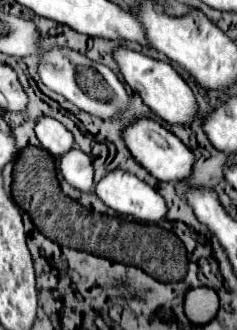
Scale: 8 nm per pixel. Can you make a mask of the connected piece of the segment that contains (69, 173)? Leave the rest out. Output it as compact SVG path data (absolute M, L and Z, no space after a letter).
M73 147L67 153L63 153L59 157L59 169L61 175L65 177L65 181L85 193L95 191L93 185L93 165L91 165L91 157L85 155L81 149Z

